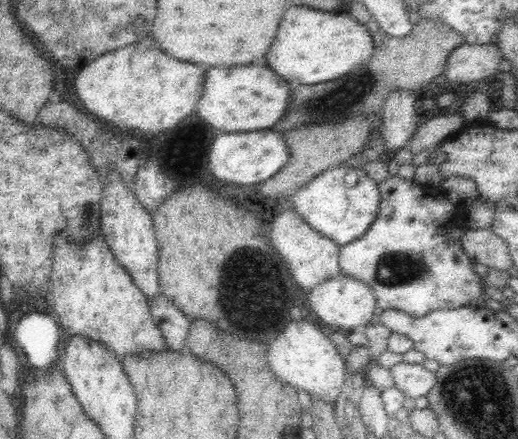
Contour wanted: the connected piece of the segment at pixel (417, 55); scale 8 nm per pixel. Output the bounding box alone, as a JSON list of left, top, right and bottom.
[270,18,465,132]

